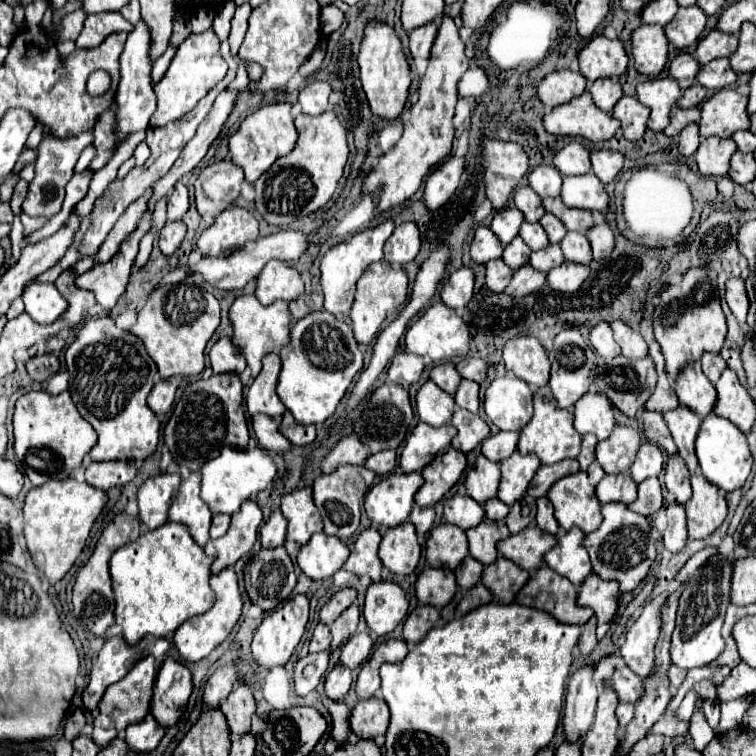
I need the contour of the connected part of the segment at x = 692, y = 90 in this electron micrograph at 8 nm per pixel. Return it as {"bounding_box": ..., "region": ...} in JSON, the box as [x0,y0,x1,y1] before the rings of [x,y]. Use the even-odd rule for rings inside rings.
{"bounding_box":[676,84,706,108],"region":[[[692,84],[688,90],[684,90],[682,98],[678,100],[676,106],[680,108],[692,108],[692,106],[700,106],[706,98],[706,88],[704,86],[698,86],[698,84]]]}

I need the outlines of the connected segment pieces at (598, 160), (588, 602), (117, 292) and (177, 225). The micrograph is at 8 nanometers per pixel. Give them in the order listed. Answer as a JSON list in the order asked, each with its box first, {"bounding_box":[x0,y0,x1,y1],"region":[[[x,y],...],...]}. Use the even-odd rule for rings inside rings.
[{"bounding_box":[590,150,624,184],"region":[[[594,150],[590,154],[590,162],[592,162],[592,170],[598,176],[598,180],[608,184],[620,174],[624,166],[624,156],[612,150]]]},{"bounding_box":[576,574,620,640],"region":[[[598,574],[586,576],[586,580],[578,588],[576,604],[592,608],[598,618],[598,628],[596,628],[598,640],[608,632],[608,628],[616,616],[618,596],[620,596],[618,582],[606,582],[602,578],[598,578]]]},{"bounding_box":[76,207,153,310],"region":[[[150,207],[146,218],[142,218],[142,226],[138,226],[138,234],[134,234],[134,238],[130,238],[130,242],[126,242],[126,246],[122,246],[122,250],[118,250],[118,254],[114,254],[110,262],[94,266],[76,278],[76,286],[80,290],[94,292],[96,302],[104,310],[112,310],[128,286],[128,278],[138,254],[138,242],[150,230],[152,213],[153,208]]]},{"bounding_box":[158,220,186,256],"region":[[[182,220],[166,224],[166,226],[162,228],[160,240],[158,240],[158,246],[160,246],[162,254],[164,254],[164,256],[172,256],[172,254],[178,250],[180,242],[184,240],[184,234],[186,234],[186,226],[184,226]]]}]

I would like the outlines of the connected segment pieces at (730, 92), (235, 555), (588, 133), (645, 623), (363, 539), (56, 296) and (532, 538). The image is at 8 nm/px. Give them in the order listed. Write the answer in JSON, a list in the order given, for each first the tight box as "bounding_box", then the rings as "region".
[{"bounding_box":[700,88,750,138],"region":[[[722,88],[712,98],[700,106],[700,136],[720,136],[730,138],[738,130],[750,126],[750,116],[746,112],[746,96],[738,94],[734,88]]]},{"bounding_box":[206,500,262,574],"region":[[[252,500],[244,502],[238,514],[232,514],[230,530],[222,538],[208,542],[206,552],[214,554],[212,574],[218,574],[224,568],[234,566],[242,556],[246,556],[252,550],[260,524],[262,524],[262,512],[256,506],[256,502]]]},{"bounding_box":[542,90,620,142],"region":[[[588,90],[578,98],[572,98],[572,102],[552,108],[548,114],[544,114],[542,120],[544,128],[550,134],[580,136],[590,142],[610,140],[620,128],[618,120],[614,120],[612,114],[594,106]]]},{"bounding_box":[622,592,668,678],"region":[[[668,592],[660,594],[644,608],[642,616],[628,630],[626,642],[622,646],[622,658],[626,666],[640,678],[646,678],[646,674],[650,674],[650,670],[654,668],[654,644],[658,640],[658,628],[660,628],[658,614],[662,602],[666,602],[666,594]]]},{"bounding_box":[342,528,382,582],"region":[[[376,528],[364,530],[354,542],[354,550],[350,552],[342,568],[356,576],[370,576],[372,582],[380,582],[380,572],[382,572],[382,562],[378,560],[380,538],[382,536],[378,534]]]},{"bounding_box":[22,282,68,324],"region":[[[32,282],[26,286],[22,294],[26,312],[38,322],[38,324],[52,324],[56,322],[68,308],[66,298],[58,292],[54,284],[44,282]]]},{"bounding_box":[496,526,556,570],"region":[[[530,526],[518,534],[508,536],[496,544],[500,556],[512,560],[524,570],[538,568],[544,560],[544,554],[556,544],[556,538],[538,526]]]}]

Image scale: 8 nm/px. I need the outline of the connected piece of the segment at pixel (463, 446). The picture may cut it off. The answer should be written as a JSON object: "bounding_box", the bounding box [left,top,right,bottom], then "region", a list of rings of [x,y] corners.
{"bounding_box":[452,410,490,454],"region":[[[456,410],[452,416],[452,426],[458,430],[458,434],[452,440],[452,446],[464,454],[474,450],[484,438],[490,436],[488,424],[478,416],[468,410]]]}

